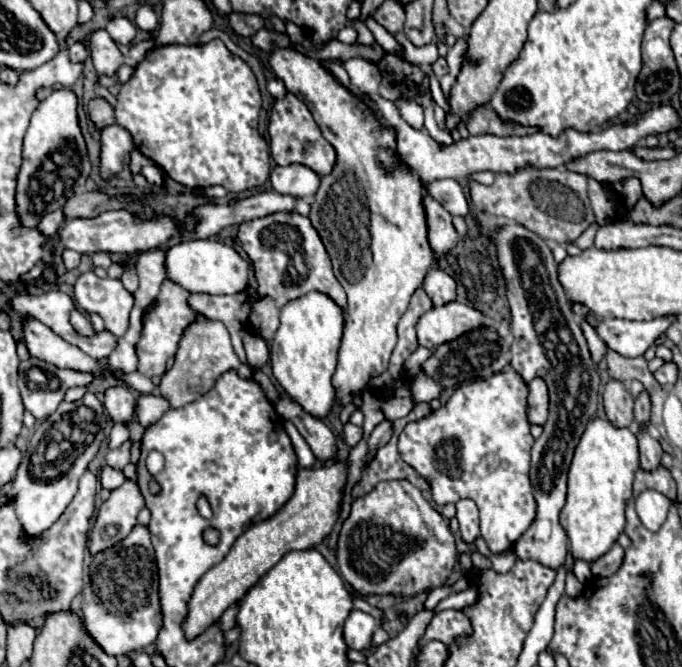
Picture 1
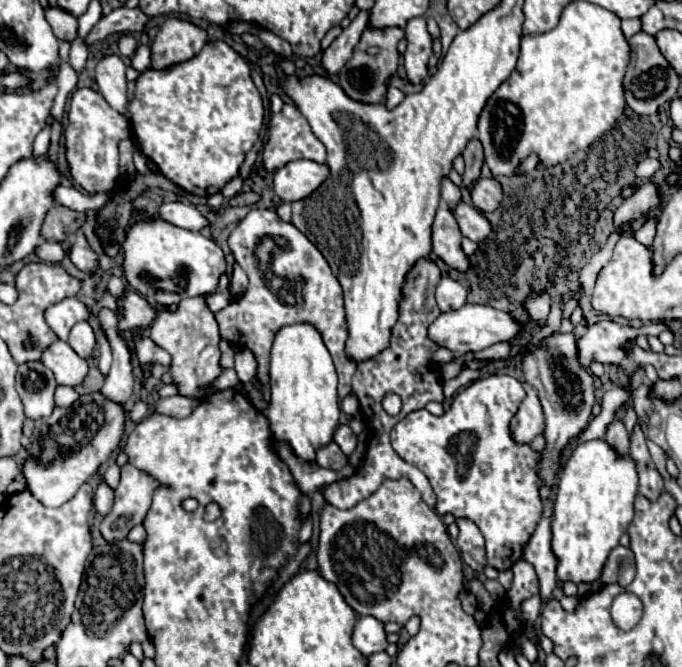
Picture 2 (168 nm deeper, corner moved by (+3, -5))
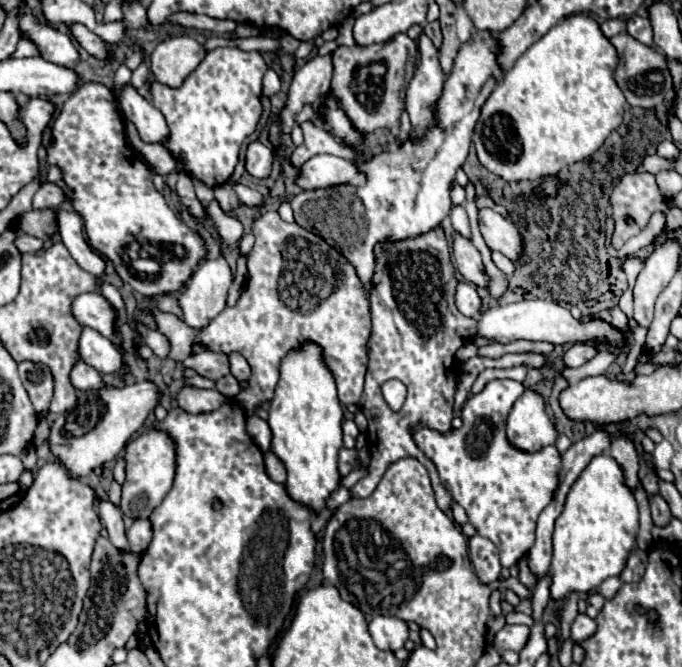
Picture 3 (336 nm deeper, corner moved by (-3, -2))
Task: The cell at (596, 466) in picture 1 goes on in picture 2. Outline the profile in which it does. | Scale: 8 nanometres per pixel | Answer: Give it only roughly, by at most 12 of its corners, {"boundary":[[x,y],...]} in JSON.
{"boundary":[[606,441],[570,453],[552,507],[562,583],[600,577],[638,475]]}

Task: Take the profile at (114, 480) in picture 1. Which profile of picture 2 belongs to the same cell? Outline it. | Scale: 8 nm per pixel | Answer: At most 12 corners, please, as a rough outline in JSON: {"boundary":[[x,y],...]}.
{"boundary":[[100,483],[94,507],[102,517],[110,513],[114,491]]}

